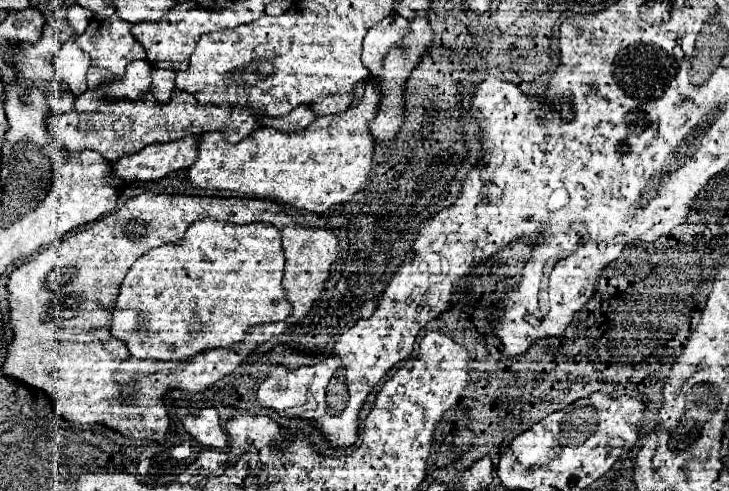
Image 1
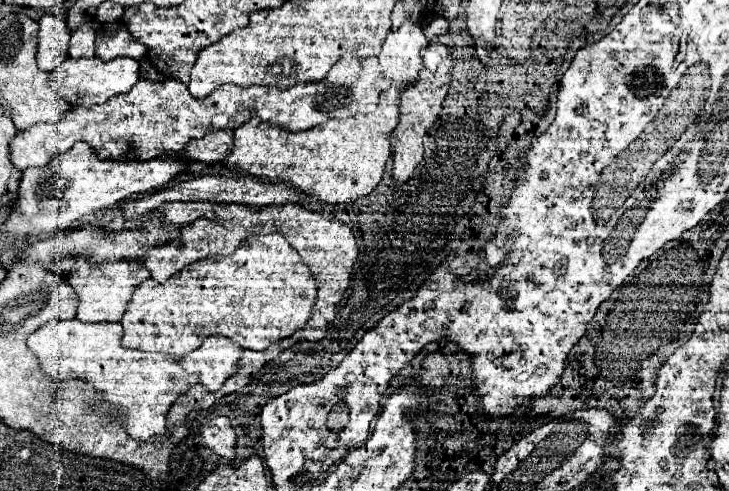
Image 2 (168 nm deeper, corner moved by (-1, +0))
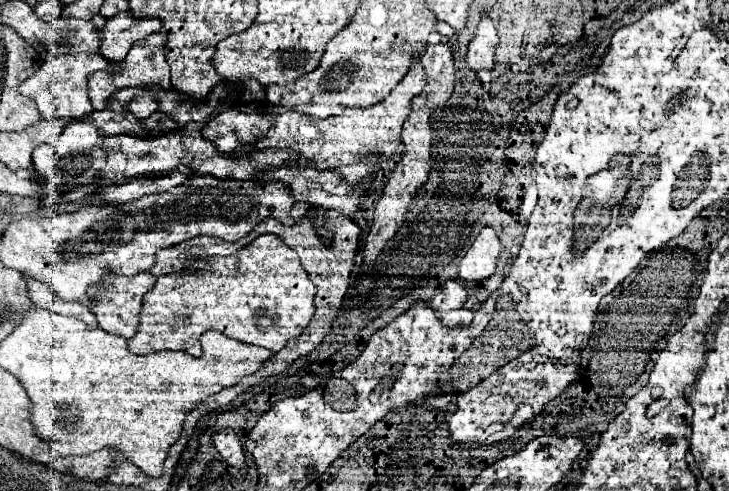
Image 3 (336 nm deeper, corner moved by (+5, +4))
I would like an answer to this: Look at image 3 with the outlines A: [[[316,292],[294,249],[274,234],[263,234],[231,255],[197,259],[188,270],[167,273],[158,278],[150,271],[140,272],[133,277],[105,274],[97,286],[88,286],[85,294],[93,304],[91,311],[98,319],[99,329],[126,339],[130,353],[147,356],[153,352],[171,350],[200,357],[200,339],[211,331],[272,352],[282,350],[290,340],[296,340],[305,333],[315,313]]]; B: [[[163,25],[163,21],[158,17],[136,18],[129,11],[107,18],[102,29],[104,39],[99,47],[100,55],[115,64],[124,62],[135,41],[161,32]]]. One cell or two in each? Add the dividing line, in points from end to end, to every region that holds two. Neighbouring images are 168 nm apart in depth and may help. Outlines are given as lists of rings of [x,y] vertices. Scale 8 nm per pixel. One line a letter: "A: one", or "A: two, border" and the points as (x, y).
A: two, border (157, 278), (153, 286), (143, 297), (138, 316), (137, 330), (127, 340)
B: one

